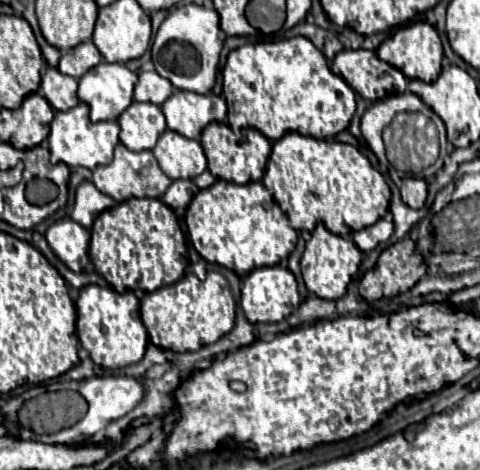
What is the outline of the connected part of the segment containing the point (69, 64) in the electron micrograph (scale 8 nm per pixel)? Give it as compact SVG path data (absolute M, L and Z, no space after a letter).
M85 41L73 49L67 49L61 53L61 59L59 59L59 71L63 75L69 75L69 77L83 77L89 69L93 69L95 65L99 65L101 61L101 53L97 51L97 47L91 43L91 41Z

